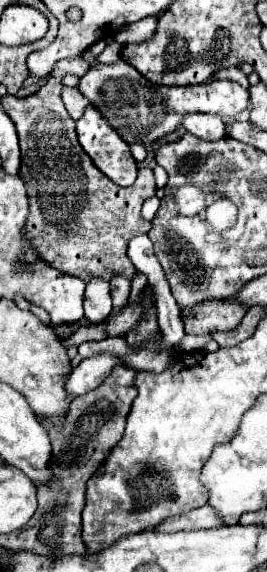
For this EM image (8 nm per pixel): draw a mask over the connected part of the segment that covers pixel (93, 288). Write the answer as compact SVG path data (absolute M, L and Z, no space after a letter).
M93 278L85 290L85 318L89 324L101 324L111 312L111 288L103 278Z

